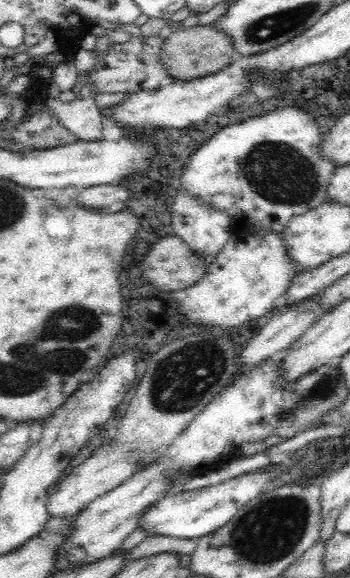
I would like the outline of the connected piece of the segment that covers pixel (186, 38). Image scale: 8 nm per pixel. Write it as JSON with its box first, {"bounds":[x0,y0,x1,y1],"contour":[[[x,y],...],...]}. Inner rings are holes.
{"bounds":[159,25,236,80],"contour":[[[194,25],[178,27],[169,31],[165,36],[159,57],[164,68],[168,69],[170,80],[190,80],[212,74],[225,67],[232,60],[236,45],[228,33],[210,25]]]}

